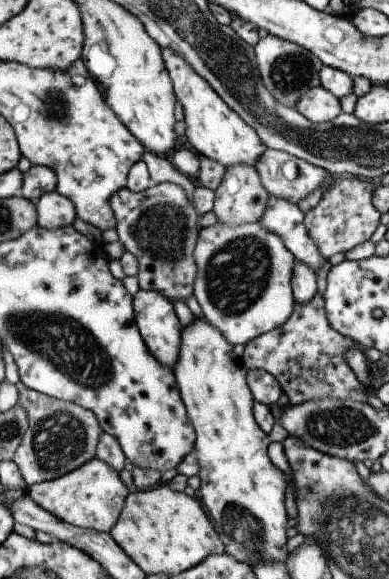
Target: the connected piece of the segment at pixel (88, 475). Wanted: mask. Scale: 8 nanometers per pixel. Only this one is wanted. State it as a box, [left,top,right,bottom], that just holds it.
[28,456,128,533]

